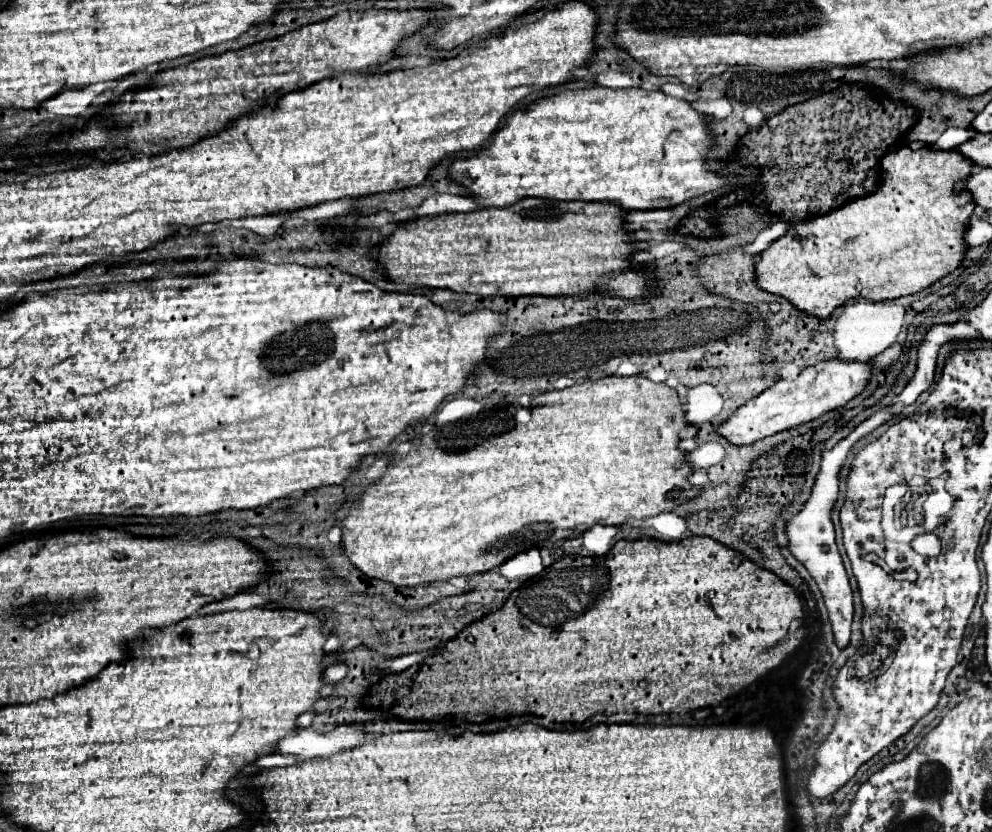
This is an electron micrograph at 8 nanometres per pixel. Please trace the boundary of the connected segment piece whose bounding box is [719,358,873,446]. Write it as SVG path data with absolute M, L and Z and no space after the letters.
M827 360L813 366L807 366L799 372L795 380L777 380L771 388L759 394L755 400L743 404L725 424L721 424L719 434L725 436L731 444L743 446L753 444L761 438L773 436L781 430L795 428L803 422L815 420L839 406L845 406L849 400L859 396L867 386L873 372L873 362L845 362L845 360Z

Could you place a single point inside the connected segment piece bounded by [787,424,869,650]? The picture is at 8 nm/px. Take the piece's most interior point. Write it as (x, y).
(811, 533)

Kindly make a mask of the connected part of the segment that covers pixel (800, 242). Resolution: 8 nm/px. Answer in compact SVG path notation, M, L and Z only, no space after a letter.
M899 144L881 160L881 168L883 174L877 192L851 200L843 204L843 208L835 208L827 214L791 224L789 230L761 254L755 266L759 286L777 296L785 296L795 308L811 316L829 318L837 306L851 298L879 302L915 294L959 268L967 252L965 232L975 202L969 190L955 192L955 186L969 180L973 162L959 150L937 150L933 146L913 150L907 144Z

